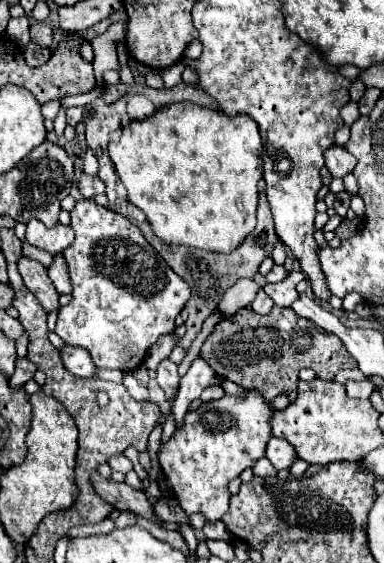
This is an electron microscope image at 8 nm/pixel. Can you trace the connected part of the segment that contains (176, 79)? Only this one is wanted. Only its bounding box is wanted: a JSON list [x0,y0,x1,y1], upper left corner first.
[161,61,185,87]

